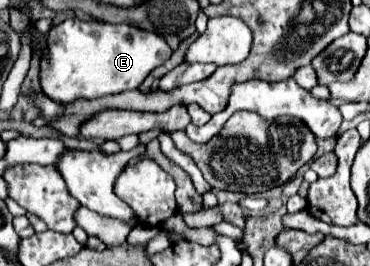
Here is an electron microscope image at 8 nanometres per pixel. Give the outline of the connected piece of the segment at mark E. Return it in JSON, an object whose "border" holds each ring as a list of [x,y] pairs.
{"border":[[[66,19],[48,33],[48,47],[40,59],[40,85],[50,99],[60,103],[122,93],[136,89],[170,53],[172,49],[160,35],[138,27]]]}

